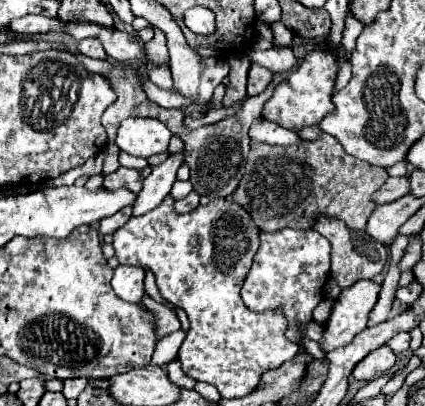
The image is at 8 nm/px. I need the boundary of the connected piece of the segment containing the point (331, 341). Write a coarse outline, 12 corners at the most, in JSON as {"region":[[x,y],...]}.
{"region":[[381,284],[343,290],[325,324],[325,352],[349,344],[367,326]]}

